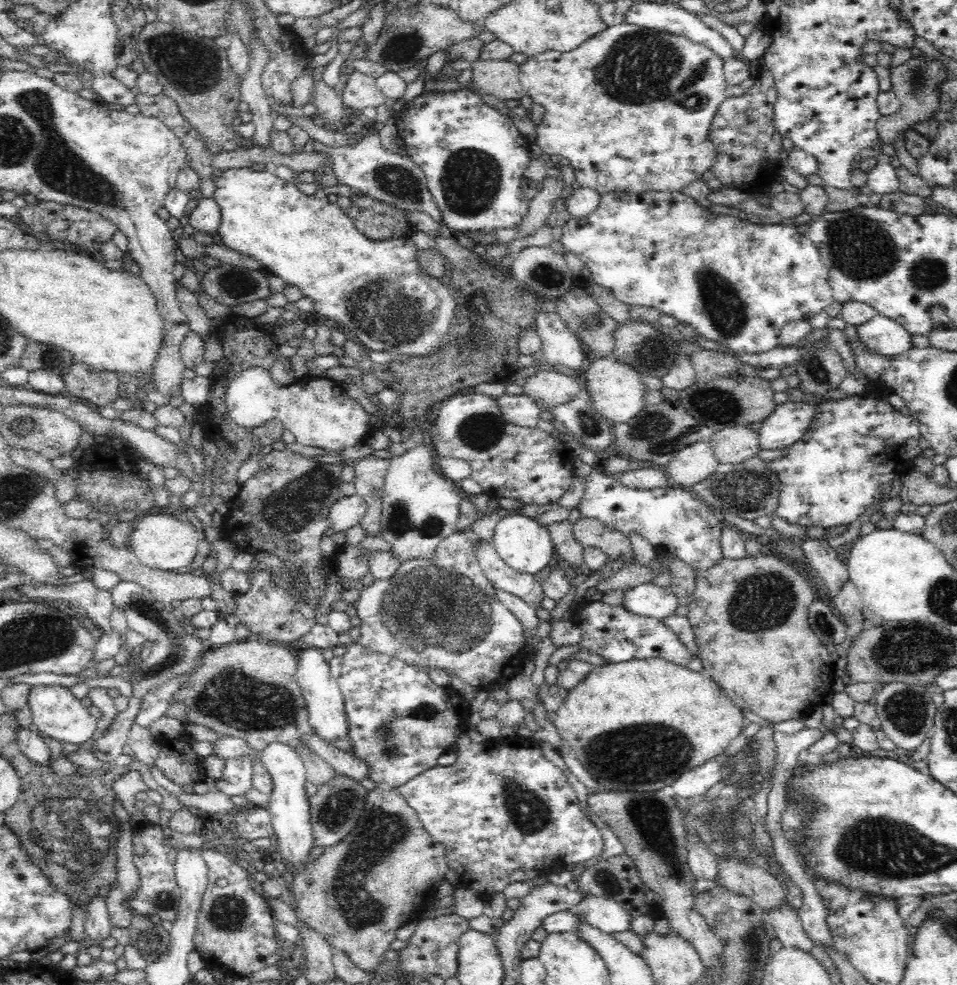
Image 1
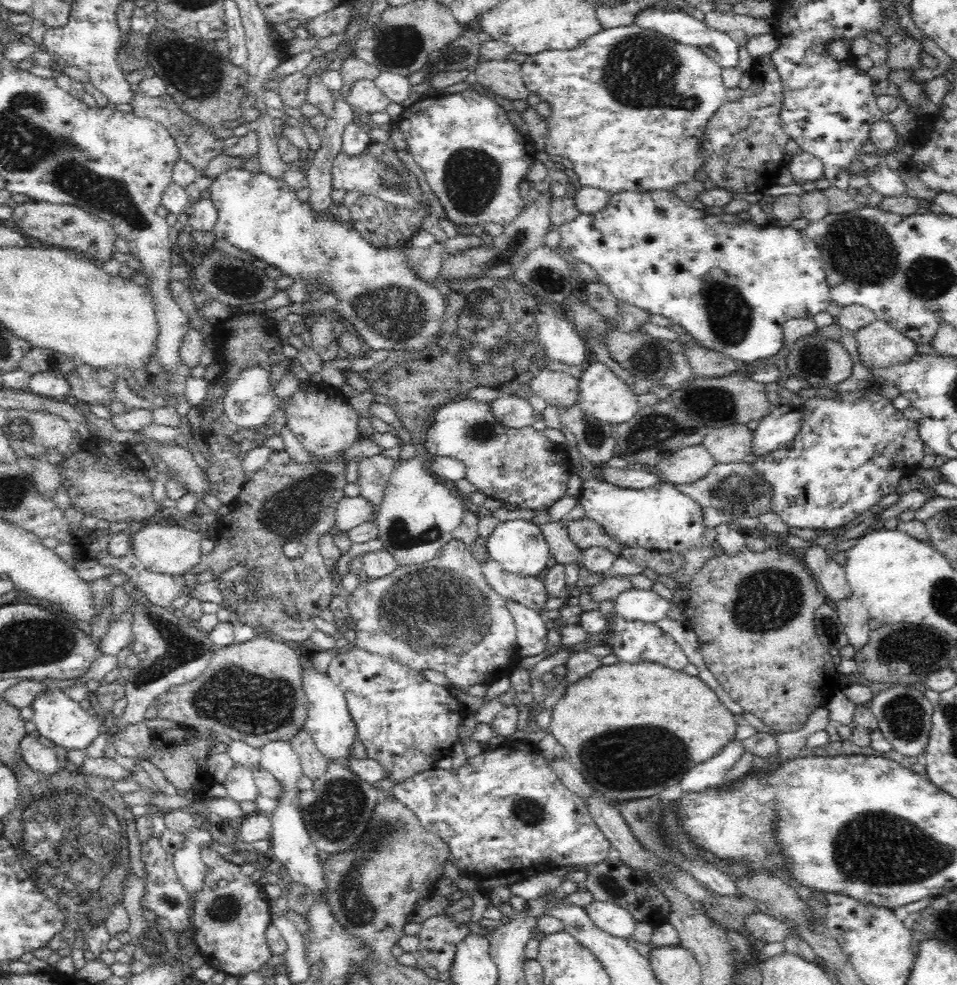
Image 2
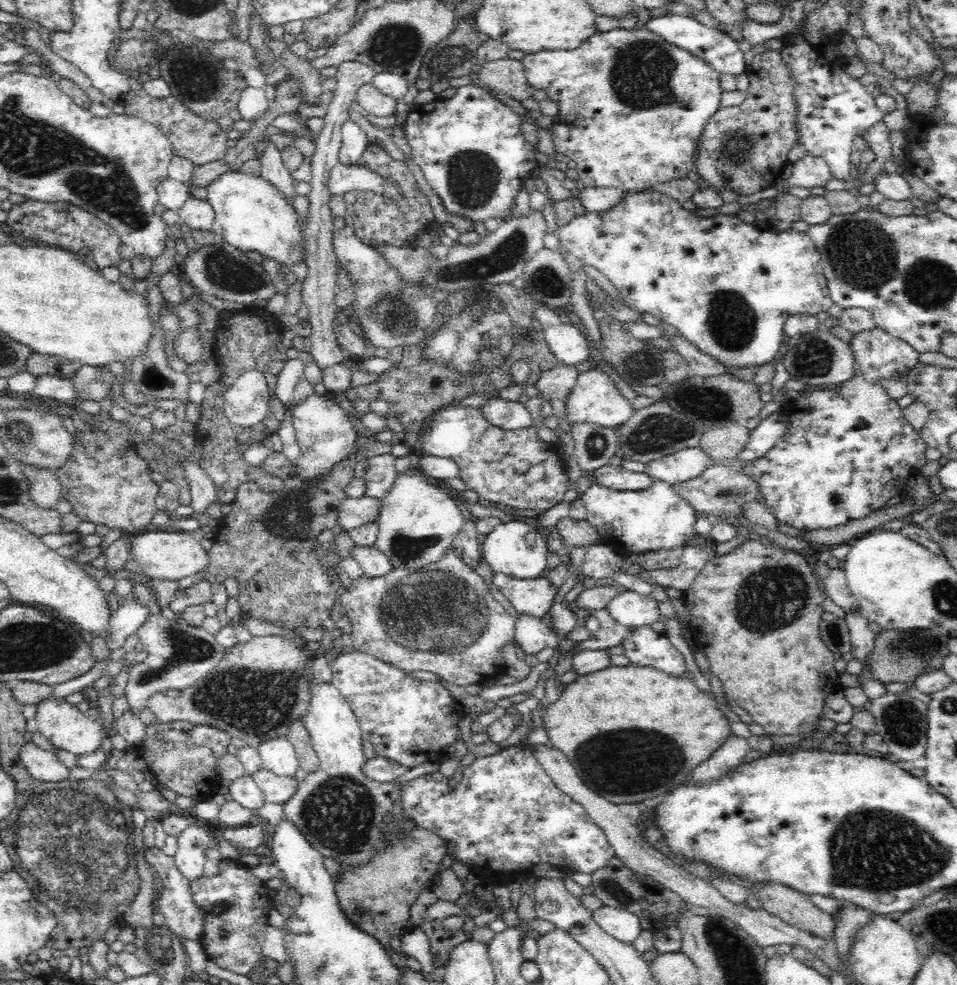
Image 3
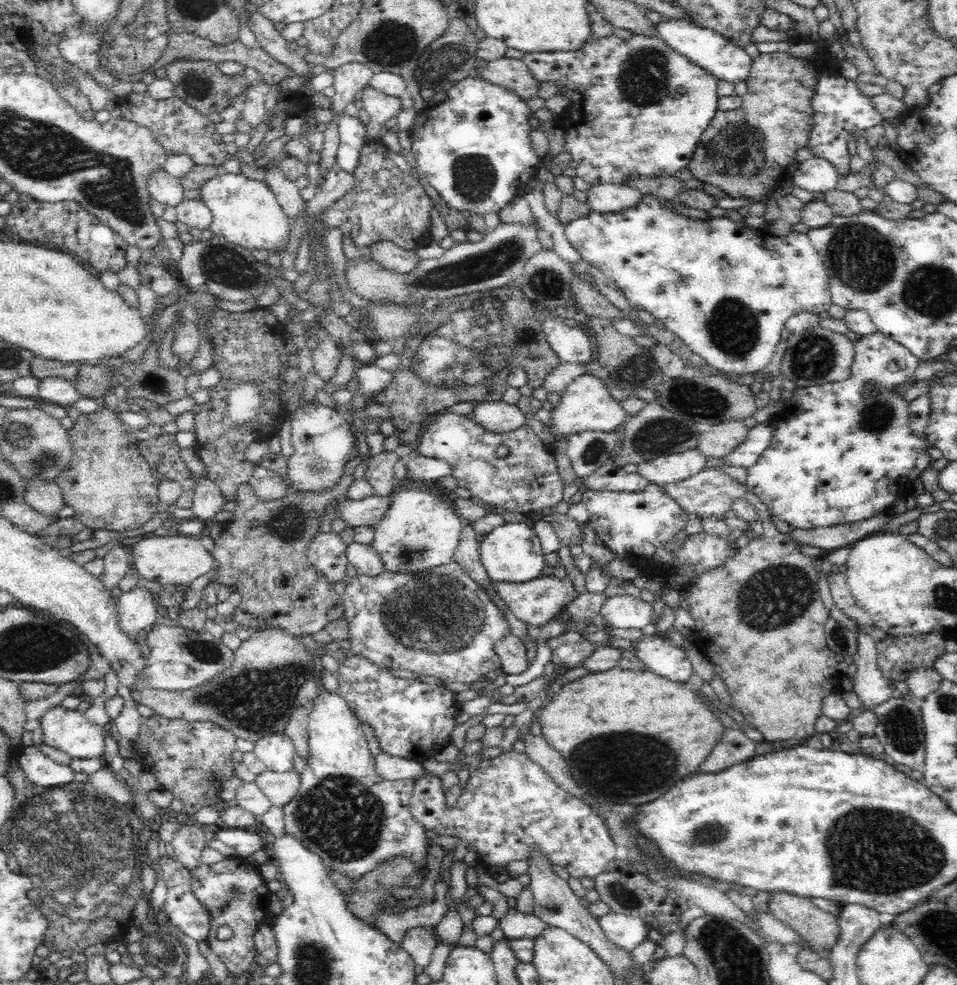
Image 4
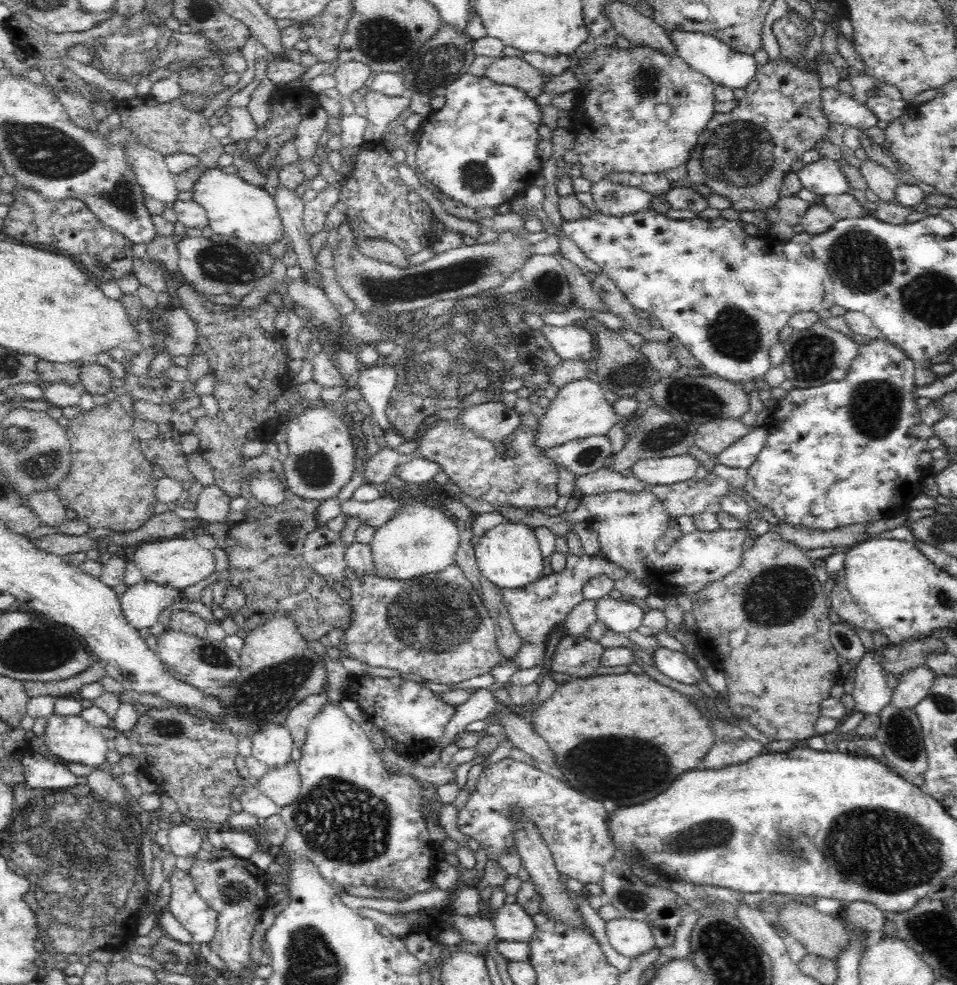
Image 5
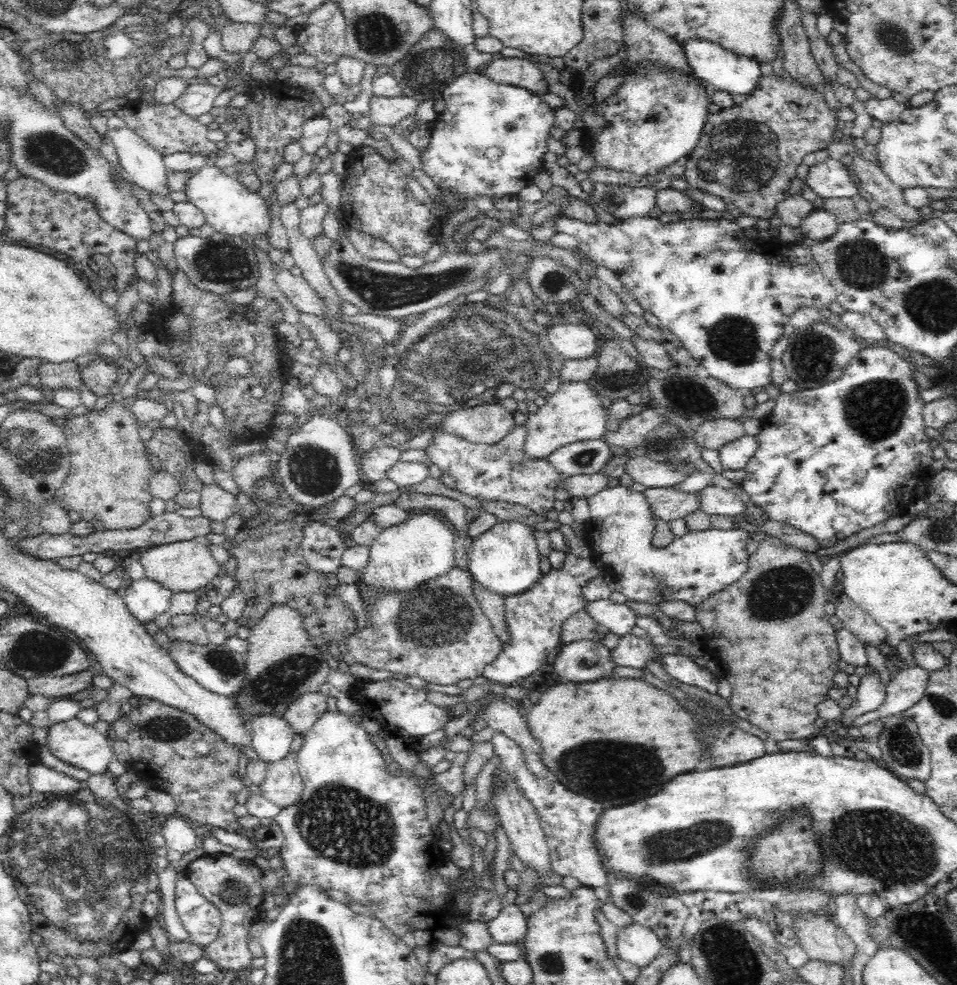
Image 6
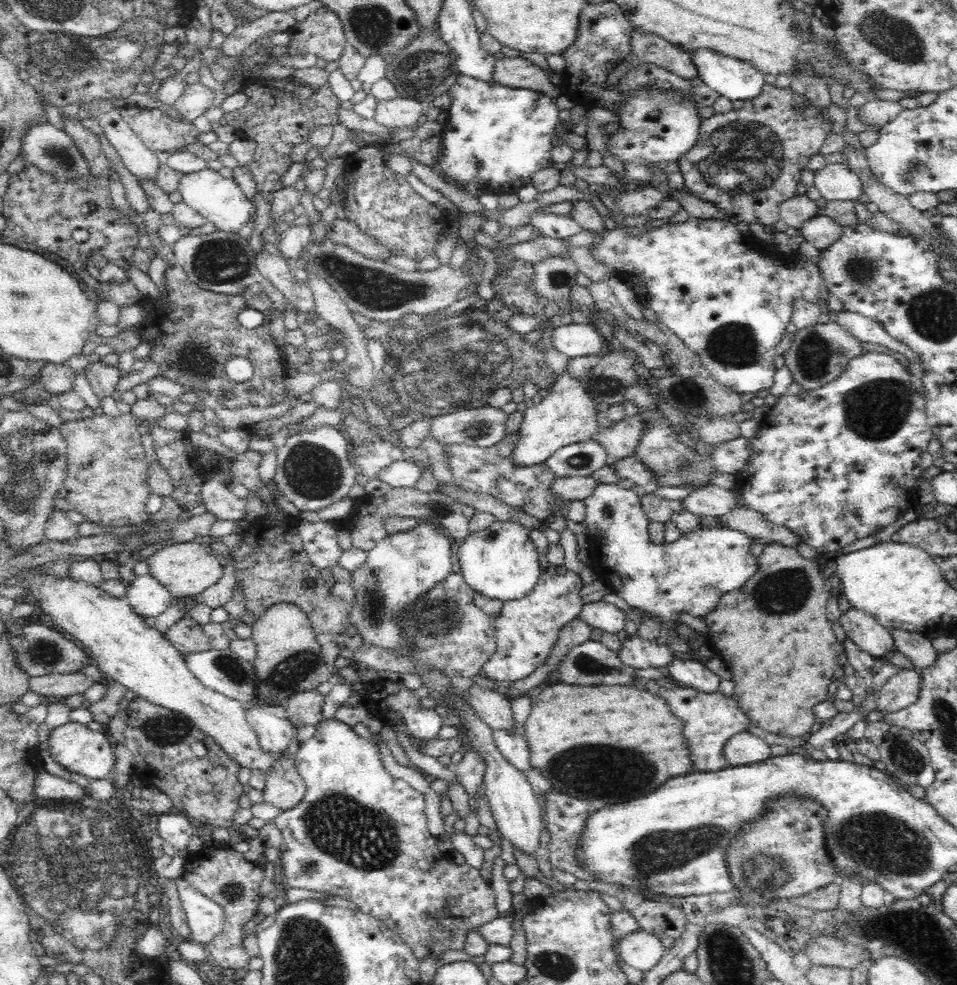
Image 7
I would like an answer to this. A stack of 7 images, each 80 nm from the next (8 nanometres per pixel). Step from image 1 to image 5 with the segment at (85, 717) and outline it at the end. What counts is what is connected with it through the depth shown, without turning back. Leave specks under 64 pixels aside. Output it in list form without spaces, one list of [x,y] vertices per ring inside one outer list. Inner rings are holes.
[[[51,714],[42,737],[51,754],[68,763],[80,762],[96,768],[106,766],[109,741],[80,715]]]

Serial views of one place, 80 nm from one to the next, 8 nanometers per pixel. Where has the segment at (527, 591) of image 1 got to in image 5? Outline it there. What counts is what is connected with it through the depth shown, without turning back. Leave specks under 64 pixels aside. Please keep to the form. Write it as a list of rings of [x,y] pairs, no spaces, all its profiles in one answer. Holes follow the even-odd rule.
[[[584,553],[580,556],[569,554],[567,555],[567,564],[562,572],[543,575],[536,582],[519,589],[501,589],[503,601],[508,605],[509,613],[512,615],[512,624],[516,633],[520,635],[523,644],[520,651],[515,655],[514,661],[502,660],[489,673],[494,677],[496,686],[507,686],[510,678],[516,672],[543,664],[542,660],[550,642],[551,636],[549,634],[554,630],[560,630],[560,626],[565,622],[566,615],[585,599],[583,595],[584,583],[597,574],[605,574],[615,582],[626,578],[626,570],[609,560],[592,557]]]

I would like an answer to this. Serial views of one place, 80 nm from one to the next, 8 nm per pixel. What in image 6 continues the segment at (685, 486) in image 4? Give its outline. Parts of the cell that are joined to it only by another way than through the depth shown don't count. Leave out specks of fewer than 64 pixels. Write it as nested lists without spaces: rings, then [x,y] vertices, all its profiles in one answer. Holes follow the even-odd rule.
[[[668,486],[647,488],[643,493],[656,520],[676,520],[684,518],[686,514],[700,511],[700,491],[685,492]]]

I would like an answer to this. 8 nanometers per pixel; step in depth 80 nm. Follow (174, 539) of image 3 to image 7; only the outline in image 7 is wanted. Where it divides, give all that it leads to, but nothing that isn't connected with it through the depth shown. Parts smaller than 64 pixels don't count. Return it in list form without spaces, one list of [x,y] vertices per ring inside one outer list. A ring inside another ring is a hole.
[[[194,541],[173,543],[145,558],[149,573],[174,597],[197,596],[216,584],[223,574],[219,556],[211,546]]]

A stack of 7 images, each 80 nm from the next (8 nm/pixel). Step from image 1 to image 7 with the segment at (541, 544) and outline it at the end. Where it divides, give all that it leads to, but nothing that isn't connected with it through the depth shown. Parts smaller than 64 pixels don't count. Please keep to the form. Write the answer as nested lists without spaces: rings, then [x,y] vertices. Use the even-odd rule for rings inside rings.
[[[494,521],[488,528],[469,534],[459,541],[457,557],[464,581],[475,593],[506,602],[524,598],[539,582],[538,554],[528,529],[510,521]]]

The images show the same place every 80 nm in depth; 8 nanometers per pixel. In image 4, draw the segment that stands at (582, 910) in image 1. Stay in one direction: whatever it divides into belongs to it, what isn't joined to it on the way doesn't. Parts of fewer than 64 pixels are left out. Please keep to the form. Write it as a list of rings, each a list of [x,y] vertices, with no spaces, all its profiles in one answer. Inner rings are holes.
[[[610,911],[598,917],[602,931],[614,945],[632,952],[648,938],[648,929],[642,918],[626,913]]]

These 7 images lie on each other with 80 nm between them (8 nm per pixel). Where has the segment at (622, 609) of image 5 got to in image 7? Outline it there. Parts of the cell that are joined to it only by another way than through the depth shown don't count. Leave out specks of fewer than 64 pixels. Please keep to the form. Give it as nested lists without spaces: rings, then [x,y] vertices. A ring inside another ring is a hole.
[[[598,601],[585,604],[578,617],[592,628],[601,628],[603,632],[618,634],[626,628],[626,617],[629,619],[632,612],[625,612],[610,602]]]

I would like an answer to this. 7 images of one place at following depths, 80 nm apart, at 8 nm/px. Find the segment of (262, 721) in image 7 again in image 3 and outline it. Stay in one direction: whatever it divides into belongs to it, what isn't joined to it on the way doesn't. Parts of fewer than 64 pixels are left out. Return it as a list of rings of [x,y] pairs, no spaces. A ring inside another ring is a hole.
[[[286,737],[272,738],[256,746],[261,756],[263,768],[277,774],[293,778],[299,768],[298,755],[294,745]]]

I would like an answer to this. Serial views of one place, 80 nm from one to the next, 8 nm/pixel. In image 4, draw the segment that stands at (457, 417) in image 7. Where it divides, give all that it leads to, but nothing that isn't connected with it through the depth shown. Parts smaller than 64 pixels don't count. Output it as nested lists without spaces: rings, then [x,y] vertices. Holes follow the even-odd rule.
[[[502,399],[477,403],[468,417],[492,433],[507,433],[526,425],[526,414],[518,405],[508,404]]]

